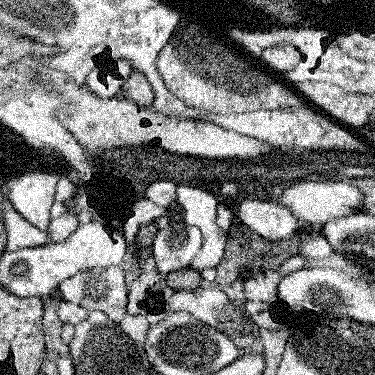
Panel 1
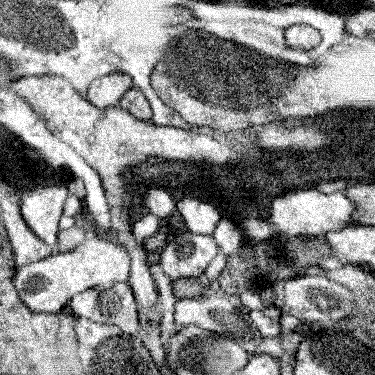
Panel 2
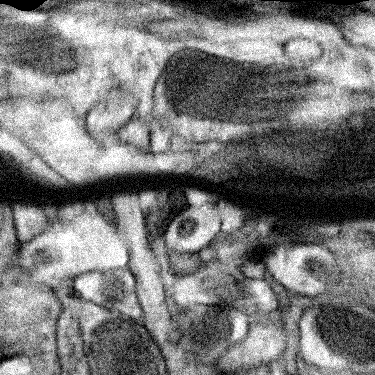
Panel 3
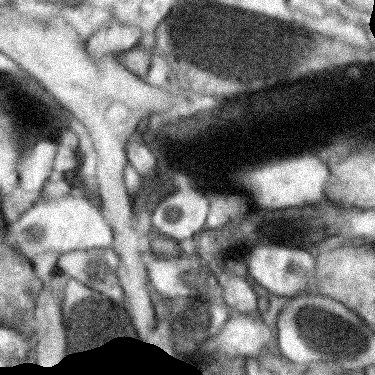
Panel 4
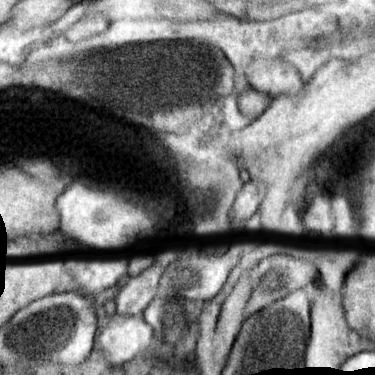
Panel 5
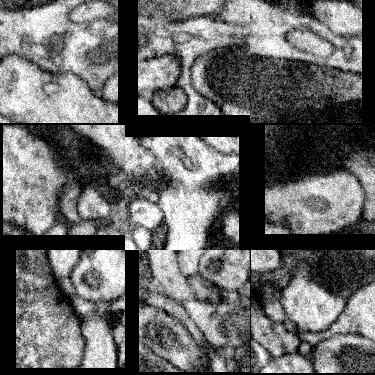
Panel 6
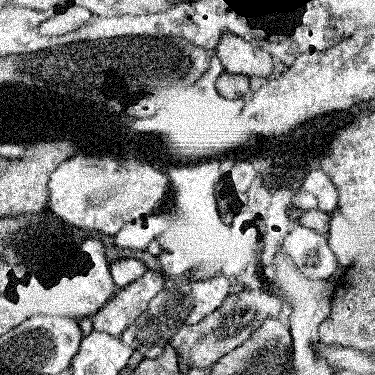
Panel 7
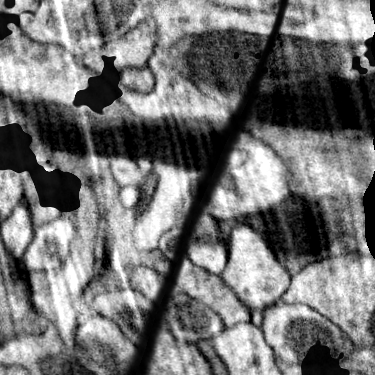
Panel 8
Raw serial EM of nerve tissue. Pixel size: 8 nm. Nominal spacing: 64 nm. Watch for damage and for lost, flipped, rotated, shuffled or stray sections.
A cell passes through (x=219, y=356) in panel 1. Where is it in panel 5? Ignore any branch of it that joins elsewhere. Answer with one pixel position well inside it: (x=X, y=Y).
(x=169, y=317)

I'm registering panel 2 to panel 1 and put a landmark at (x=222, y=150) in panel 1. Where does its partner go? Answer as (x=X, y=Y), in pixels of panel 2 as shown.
(x=222, y=164)

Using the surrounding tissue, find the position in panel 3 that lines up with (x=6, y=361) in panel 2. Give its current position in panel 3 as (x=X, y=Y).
(x=7, y=343)

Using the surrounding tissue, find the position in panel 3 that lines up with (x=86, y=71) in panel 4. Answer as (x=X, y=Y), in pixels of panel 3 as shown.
(x=88, y=147)

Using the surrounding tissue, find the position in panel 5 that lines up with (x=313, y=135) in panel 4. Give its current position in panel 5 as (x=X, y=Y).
(x=72, y=167)

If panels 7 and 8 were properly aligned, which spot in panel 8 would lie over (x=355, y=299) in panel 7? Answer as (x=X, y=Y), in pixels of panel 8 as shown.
(x=6, y=292)

